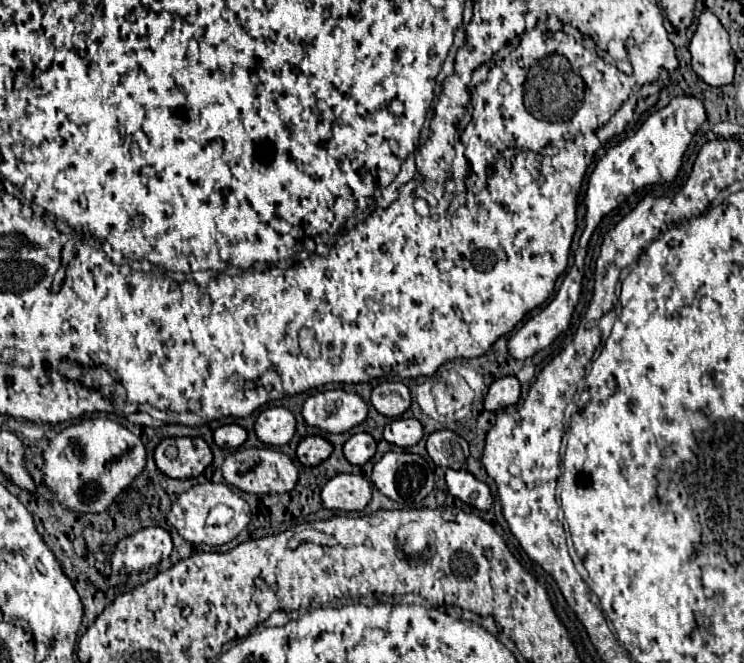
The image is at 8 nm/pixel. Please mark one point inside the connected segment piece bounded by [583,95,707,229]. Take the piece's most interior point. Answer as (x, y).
(653, 154)

